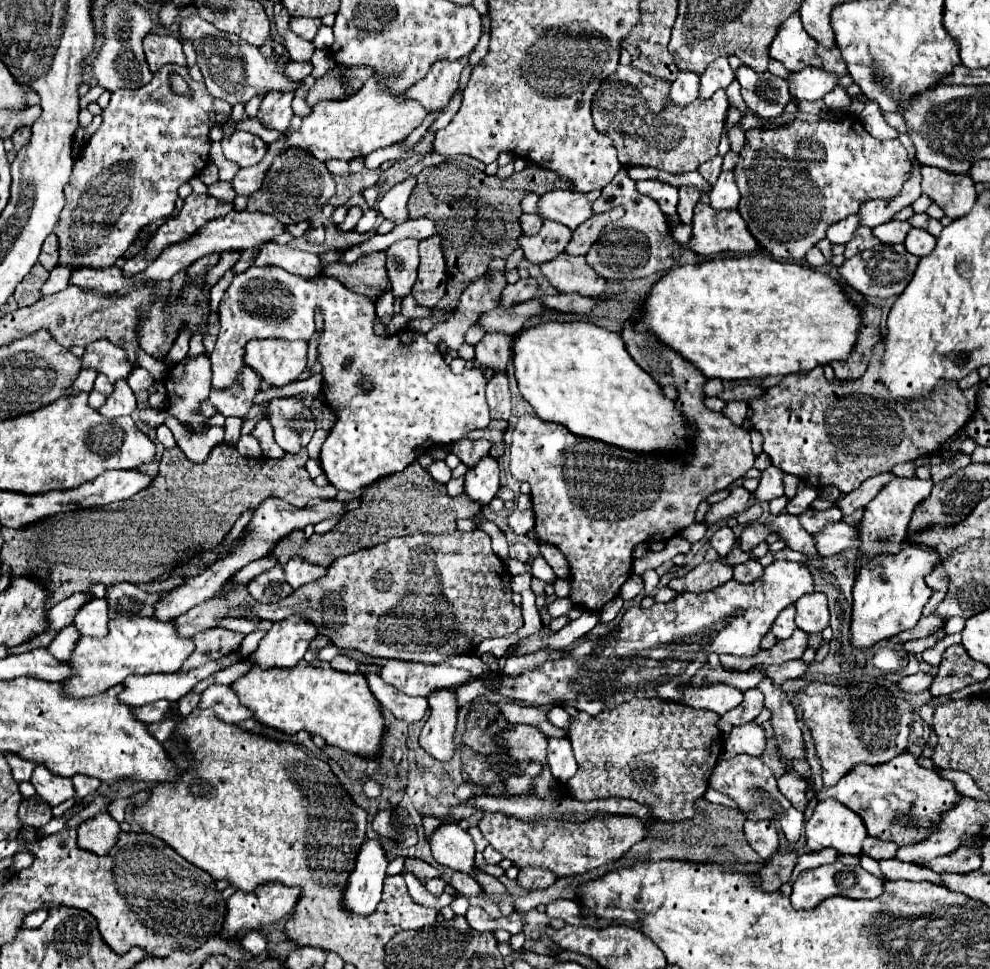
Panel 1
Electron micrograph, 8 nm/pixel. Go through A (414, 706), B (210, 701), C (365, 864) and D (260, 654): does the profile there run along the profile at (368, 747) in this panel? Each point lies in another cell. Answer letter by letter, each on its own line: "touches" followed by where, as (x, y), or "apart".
A: touches (372, 692)
B: touches (240, 701)
C: apart
D: touches (278, 667)

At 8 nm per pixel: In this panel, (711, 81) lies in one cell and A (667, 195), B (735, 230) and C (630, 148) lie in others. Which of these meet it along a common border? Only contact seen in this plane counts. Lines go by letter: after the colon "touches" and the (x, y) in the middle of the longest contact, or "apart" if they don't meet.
A: apart
B: apart
C: touches (712, 94)

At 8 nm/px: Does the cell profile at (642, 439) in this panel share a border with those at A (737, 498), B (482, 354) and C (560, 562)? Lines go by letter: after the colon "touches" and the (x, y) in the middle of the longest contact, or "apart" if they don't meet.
A: apart
B: touches (511, 344)
C: apart

